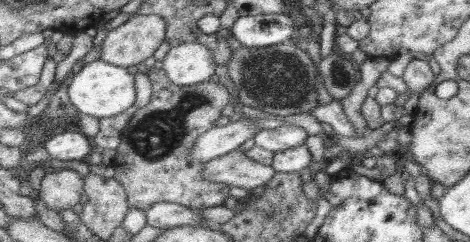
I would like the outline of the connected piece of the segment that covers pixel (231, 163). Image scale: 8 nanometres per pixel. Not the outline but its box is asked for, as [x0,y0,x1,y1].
[202,149,276,190]

